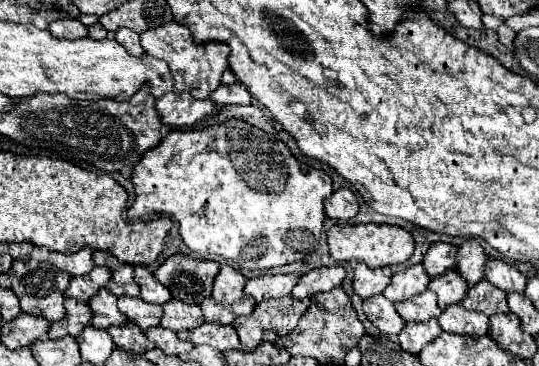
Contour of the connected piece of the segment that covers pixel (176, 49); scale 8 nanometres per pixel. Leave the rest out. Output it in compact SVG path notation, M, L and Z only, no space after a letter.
M170 21L154 29L146 29L146 33L140 35L140 45L146 55L152 55L156 59L164 59L168 67L172 69L174 77L174 91L190 93L194 99L206 99L214 89L218 89L224 69L228 67L228 55L230 49L226 43L218 41L206 41L206 43L194 43L188 27L182 23Z

